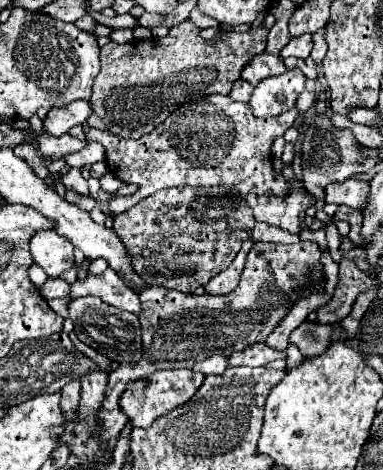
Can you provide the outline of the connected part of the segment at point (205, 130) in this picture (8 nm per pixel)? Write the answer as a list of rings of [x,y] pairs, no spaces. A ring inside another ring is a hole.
[[[211,95],[183,103],[171,113],[171,117],[167,117],[167,121],[163,121],[163,125],[157,125],[155,131],[141,139],[123,139],[99,129],[89,129],[87,139],[99,141],[105,147],[109,171],[117,179],[139,185],[139,191],[133,197],[119,197],[117,202],[109,202],[109,211],[113,215],[133,207],[143,197],[175,185],[227,185],[227,189],[235,189],[247,199],[257,221],[281,227],[289,233],[299,233],[299,213],[314,206],[315,201],[303,193],[297,181],[287,185],[283,177],[275,179],[271,175],[271,145],[295,123],[297,115],[297,109],[293,109],[279,117],[255,119],[247,103],[237,103],[225,95]]]

